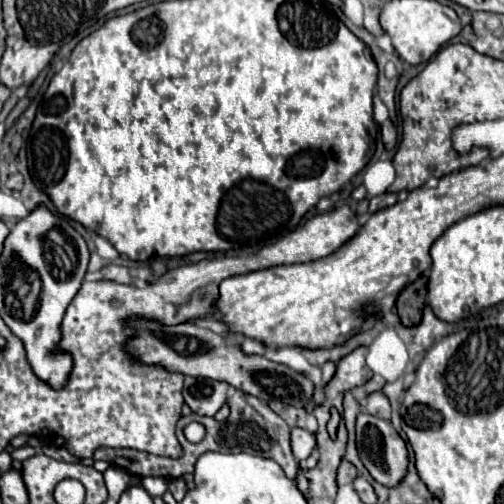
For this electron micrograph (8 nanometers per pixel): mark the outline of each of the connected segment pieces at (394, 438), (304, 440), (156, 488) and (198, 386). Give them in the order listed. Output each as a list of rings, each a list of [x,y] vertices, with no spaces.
[[[360,412],[358,420],[356,420],[356,446],[358,446],[358,454],[360,454],[366,470],[370,472],[370,476],[376,482],[380,482],[384,486],[394,486],[406,474],[408,450],[406,450],[404,440],[400,438],[400,434],[394,430],[394,426],[388,420],[376,418],[368,412]]]
[[[292,428],[292,452],[298,462],[306,460],[316,448],[316,438],[304,428]]]
[[[150,476],[150,478],[142,478],[142,488],[150,494],[150,496],[162,496],[168,490],[168,482],[164,478],[158,476]]]
[[[186,376],[182,396],[192,412],[200,416],[214,416],[222,408],[222,402],[226,402],[226,390],[226,382]]]

